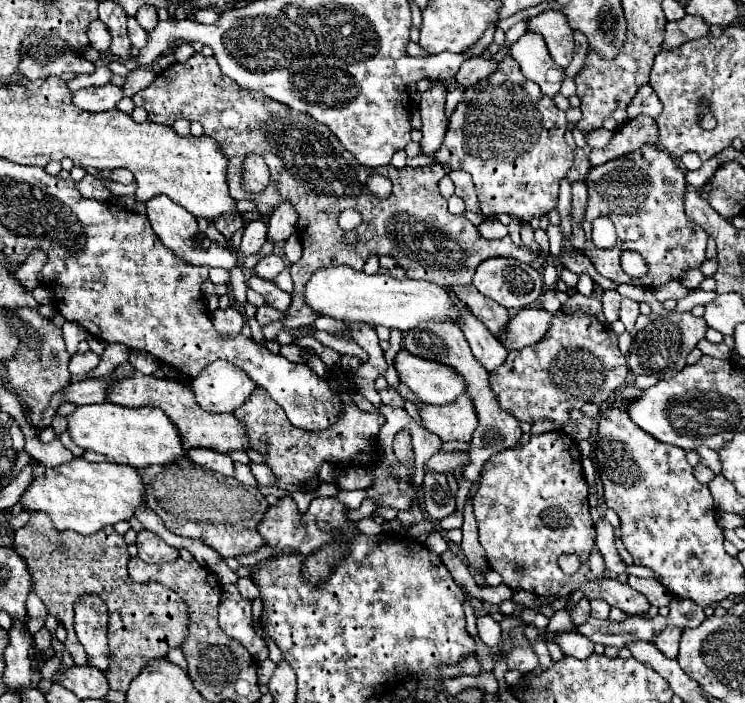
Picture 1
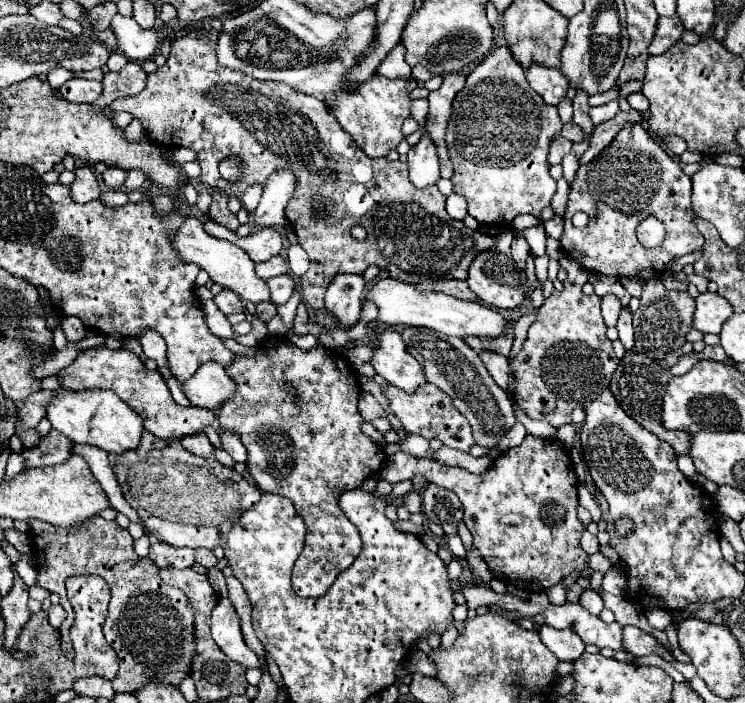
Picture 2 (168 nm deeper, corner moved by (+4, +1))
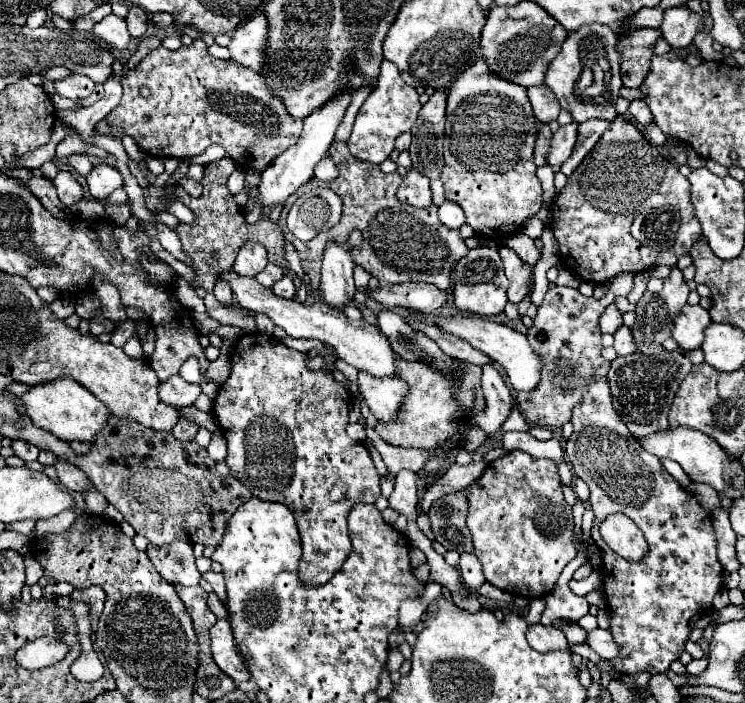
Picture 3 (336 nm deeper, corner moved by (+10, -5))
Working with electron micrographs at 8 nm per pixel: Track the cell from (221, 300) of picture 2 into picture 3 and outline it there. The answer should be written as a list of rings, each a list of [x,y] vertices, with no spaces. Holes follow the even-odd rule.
[[[217,278],[217,282],[215,282],[215,298],[217,298],[221,304],[231,304],[231,302],[233,302],[233,292],[231,292],[227,280]]]

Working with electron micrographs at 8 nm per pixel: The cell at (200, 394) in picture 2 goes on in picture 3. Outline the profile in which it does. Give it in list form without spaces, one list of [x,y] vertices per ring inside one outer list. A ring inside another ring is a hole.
[[[179,374],[171,376],[165,382],[159,382],[159,396],[161,396],[161,400],[171,404],[173,408],[193,406],[199,394],[201,394],[201,386],[185,382]]]

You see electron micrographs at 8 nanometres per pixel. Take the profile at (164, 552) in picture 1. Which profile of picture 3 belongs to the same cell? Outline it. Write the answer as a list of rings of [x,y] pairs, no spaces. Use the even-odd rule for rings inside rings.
[[[175,540],[165,544],[165,554],[149,554],[149,560],[169,584],[197,586],[201,580],[189,542]]]

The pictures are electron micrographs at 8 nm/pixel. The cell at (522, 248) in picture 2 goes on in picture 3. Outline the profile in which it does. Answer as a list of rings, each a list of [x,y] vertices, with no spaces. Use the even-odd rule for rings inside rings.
[[[501,246],[499,248],[501,260],[503,260],[503,270],[505,276],[509,280],[509,290],[507,290],[507,298],[513,304],[523,302],[523,298],[527,294],[531,294],[533,288],[533,266],[525,264],[511,248]]]

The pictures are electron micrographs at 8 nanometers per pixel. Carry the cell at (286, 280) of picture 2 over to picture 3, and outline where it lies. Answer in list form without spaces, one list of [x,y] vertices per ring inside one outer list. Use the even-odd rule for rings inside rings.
[[[285,274],[285,276],[273,286],[273,292],[275,292],[277,296],[281,296],[281,298],[287,298],[287,300],[295,298],[295,284],[293,284],[293,278],[291,278],[289,274]]]

